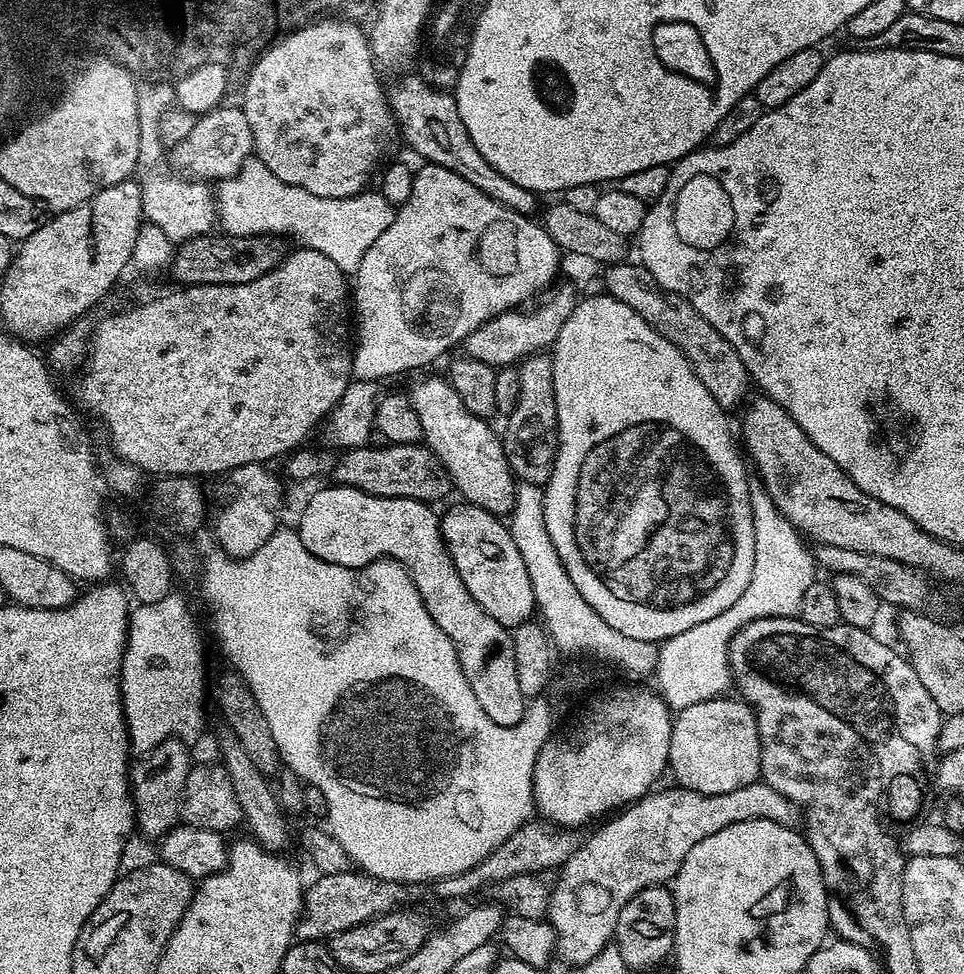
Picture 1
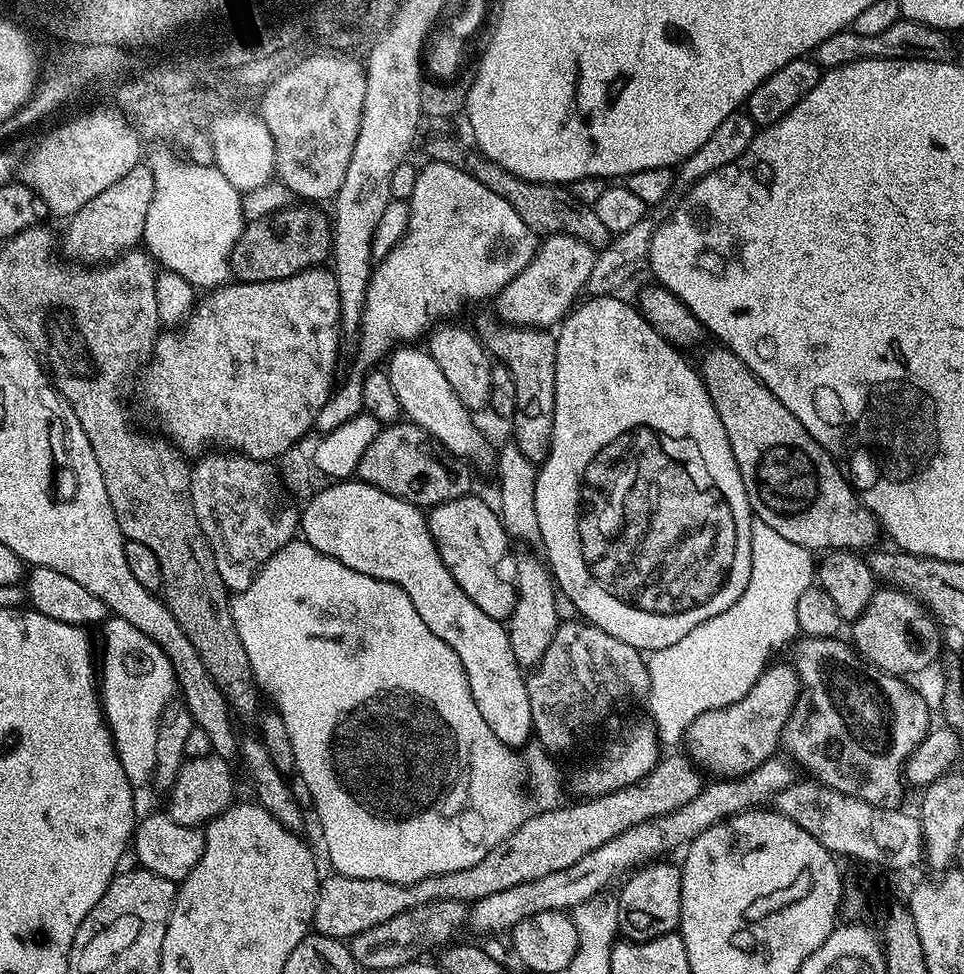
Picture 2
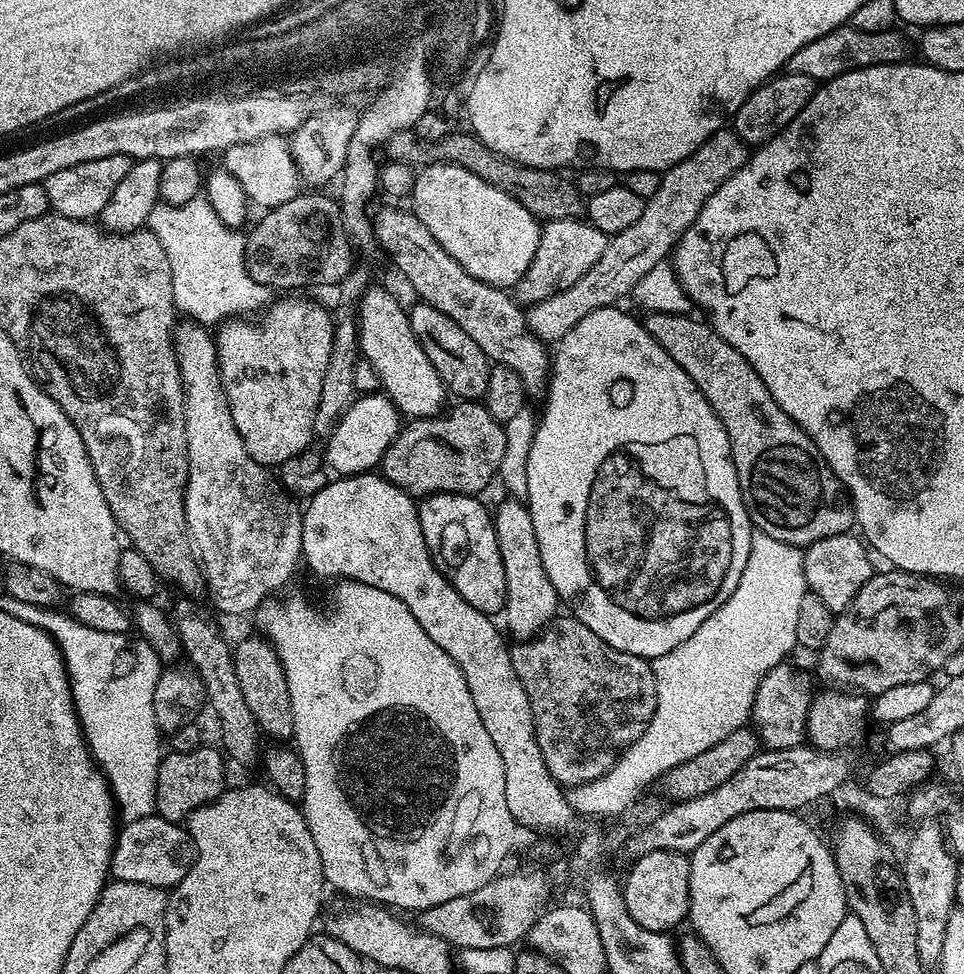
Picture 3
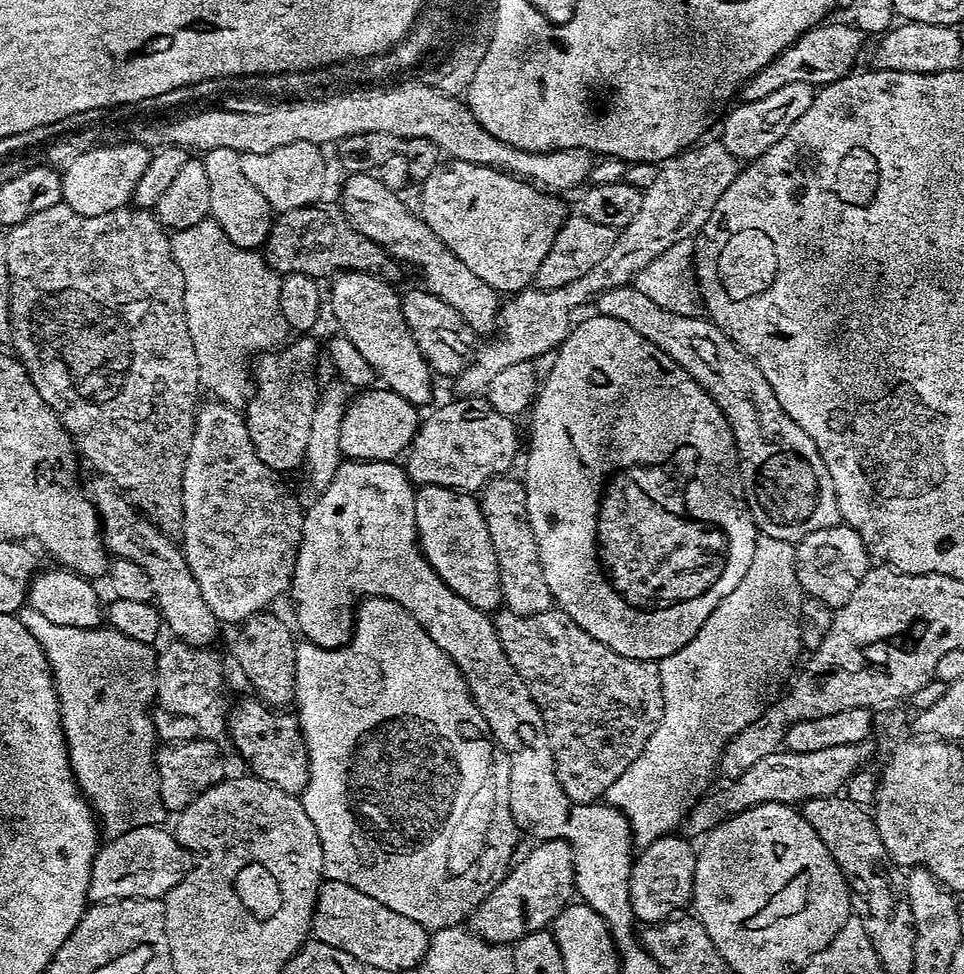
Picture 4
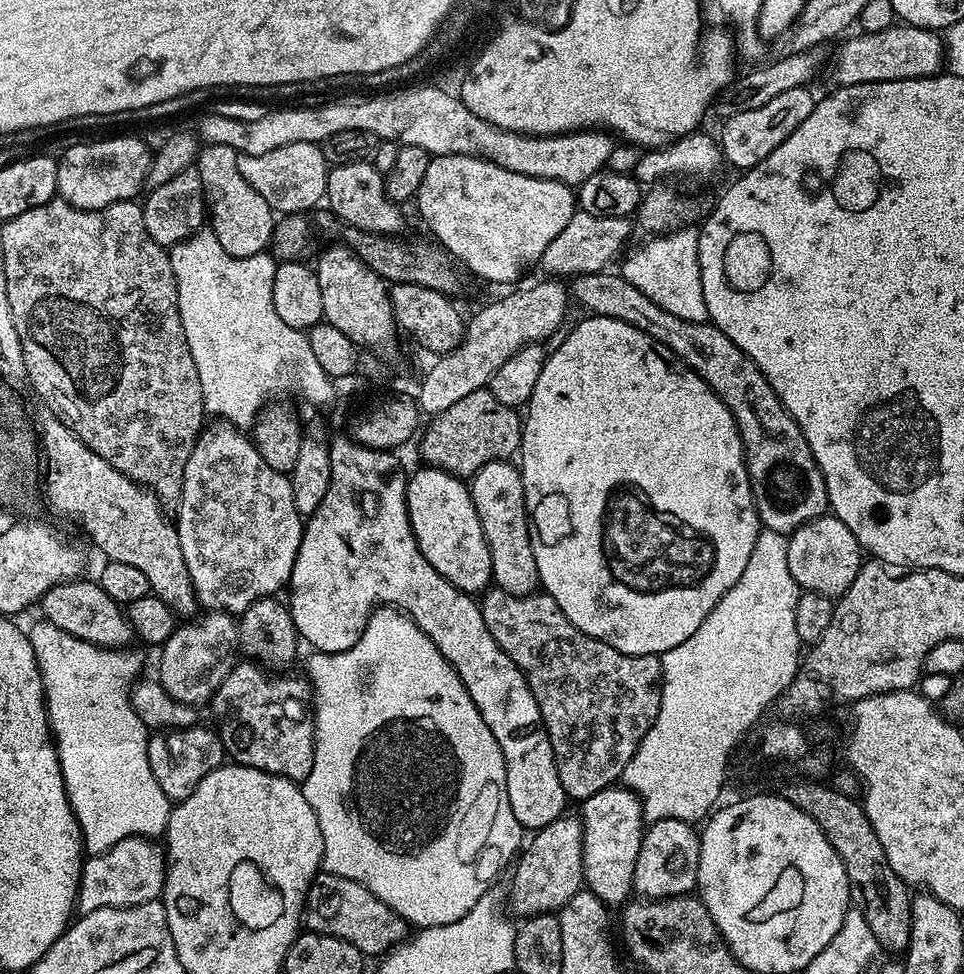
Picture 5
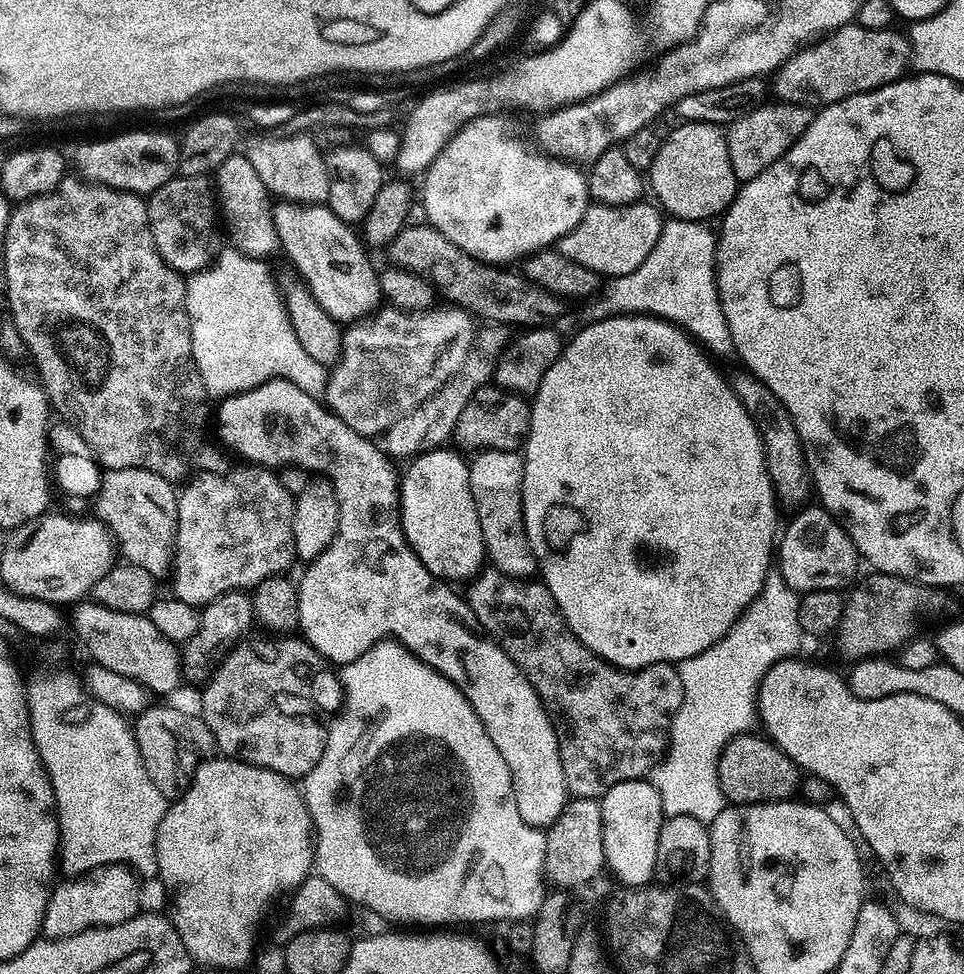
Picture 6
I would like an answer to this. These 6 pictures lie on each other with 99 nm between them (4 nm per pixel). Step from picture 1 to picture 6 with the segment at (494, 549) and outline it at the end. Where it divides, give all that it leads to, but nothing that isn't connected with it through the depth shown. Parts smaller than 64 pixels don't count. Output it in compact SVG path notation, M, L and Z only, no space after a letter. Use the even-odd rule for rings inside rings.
M441 446L421 451L402 472L400 529L433 576L445 582L468 582L485 567L484 539L482 526L478 526L474 494L470 494L469 461L463 460L459 451L448 450Z

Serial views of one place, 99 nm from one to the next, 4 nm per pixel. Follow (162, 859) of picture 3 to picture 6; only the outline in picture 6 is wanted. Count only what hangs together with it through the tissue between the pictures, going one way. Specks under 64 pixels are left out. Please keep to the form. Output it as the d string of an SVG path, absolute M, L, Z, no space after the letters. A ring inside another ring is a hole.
M107 864L57 883L52 890L44 915L43 935L50 940L61 940L84 932L88 928L105 928L126 922L141 911L140 884L137 873L126 864Z

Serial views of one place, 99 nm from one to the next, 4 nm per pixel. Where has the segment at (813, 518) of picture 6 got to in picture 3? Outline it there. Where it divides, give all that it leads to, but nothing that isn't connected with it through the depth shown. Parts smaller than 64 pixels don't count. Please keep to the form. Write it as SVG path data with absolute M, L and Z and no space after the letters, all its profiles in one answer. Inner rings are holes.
M841 534L822 538L803 549L807 591L818 594L818 598L822 598L822 602L826 602L826 606L830 606L830 610L834 614L839 614L845 608L849 608L852 599L859 594L862 586L866 586L866 582L874 574L873 557L870 555L865 541L859 535L856 535L857 537L852 535Z

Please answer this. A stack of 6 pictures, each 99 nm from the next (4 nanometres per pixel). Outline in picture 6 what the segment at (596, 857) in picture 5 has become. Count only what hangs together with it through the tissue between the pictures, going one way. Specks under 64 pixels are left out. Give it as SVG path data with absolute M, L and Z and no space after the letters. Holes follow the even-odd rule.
M651 779L627 780L614 786L600 800L602 810L602 846L604 847L604 863L611 875L616 876L626 888L642 888L653 883L652 875L657 875L656 858L658 856L658 834L666 819L662 810L662 798L652 784Z

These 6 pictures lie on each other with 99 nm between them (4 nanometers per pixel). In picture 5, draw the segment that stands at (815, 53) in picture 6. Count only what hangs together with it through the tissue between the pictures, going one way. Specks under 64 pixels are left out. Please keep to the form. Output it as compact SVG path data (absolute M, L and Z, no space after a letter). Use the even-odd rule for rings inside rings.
M901 23L877 32L849 35L832 60L833 85L865 84L887 80L909 80L919 76L934 76L946 60L946 44L939 31L931 28L913 28Z

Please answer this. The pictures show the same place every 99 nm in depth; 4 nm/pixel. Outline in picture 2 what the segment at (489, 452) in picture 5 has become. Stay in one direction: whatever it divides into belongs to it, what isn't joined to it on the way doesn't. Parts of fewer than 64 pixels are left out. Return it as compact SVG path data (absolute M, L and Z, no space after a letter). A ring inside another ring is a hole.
M397 422L381 427L369 449L362 454L358 476L363 483L397 496L407 504L431 510L437 504L457 500L473 491L471 470L452 455L456 454L433 440L427 428L419 428L411 422Z

